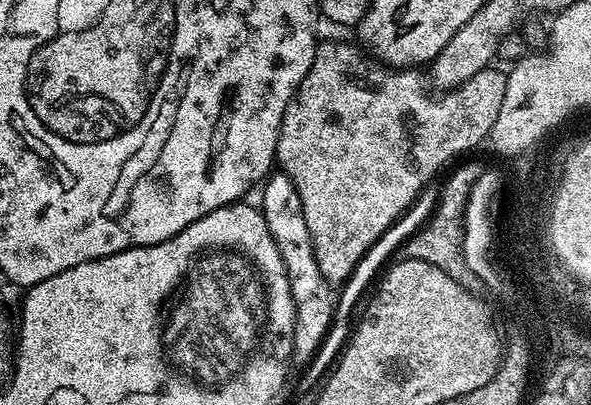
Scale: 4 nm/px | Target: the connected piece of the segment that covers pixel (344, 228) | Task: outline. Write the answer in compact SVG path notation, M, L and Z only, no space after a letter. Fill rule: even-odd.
M322 43L315 47L312 66L304 74L304 82L293 89L294 96L288 102L288 110L284 110L276 153L277 167L296 186L296 194L300 194L316 266L331 286L349 281L362 256L406 212L453 156L489 137L506 89L507 73L497 72L497 67L491 66L458 88L439 95L442 96L439 100L429 100L413 71L393 72L378 62L366 64L367 57L355 48L350 44Z

